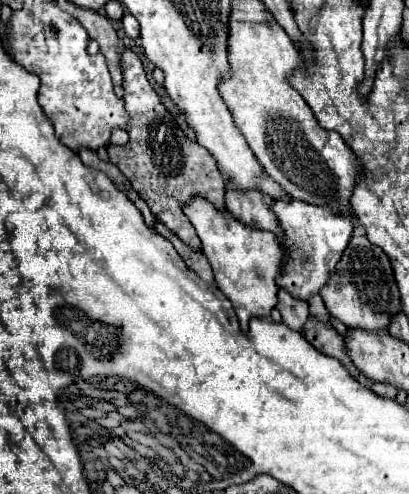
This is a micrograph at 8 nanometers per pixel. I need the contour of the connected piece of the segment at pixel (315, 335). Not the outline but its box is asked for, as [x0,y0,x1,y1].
[303,317,359,379]

